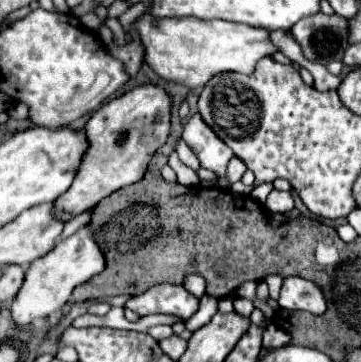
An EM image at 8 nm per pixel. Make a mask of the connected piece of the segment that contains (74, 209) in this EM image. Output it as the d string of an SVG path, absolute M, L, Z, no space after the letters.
M156 83L138 85L100 107L86 123L90 147L82 159L74 183L66 193L62 193L62 197L54 201L56 217L64 217L64 221L68 221L70 217L94 207L110 193L142 179L152 155L166 143L170 135L170 111L170 95Z

